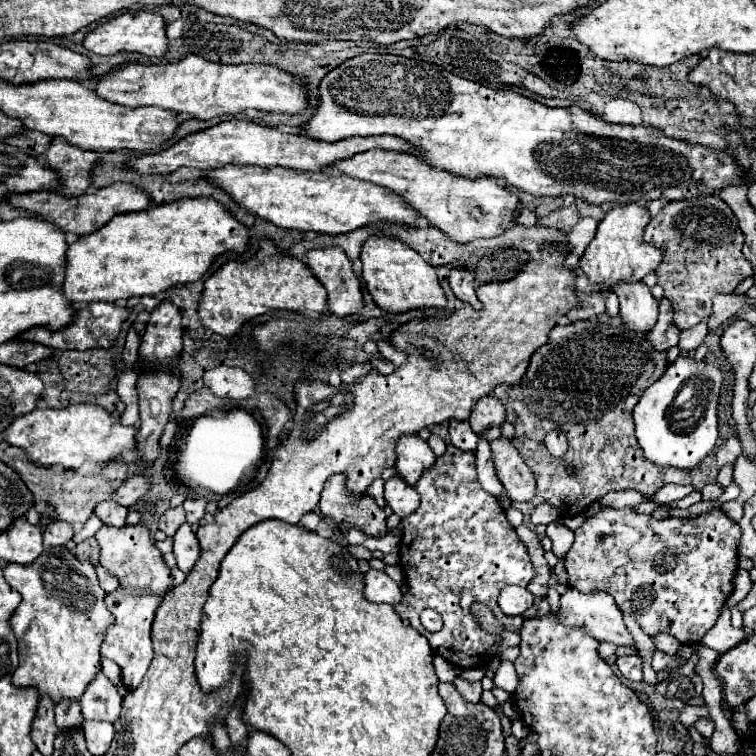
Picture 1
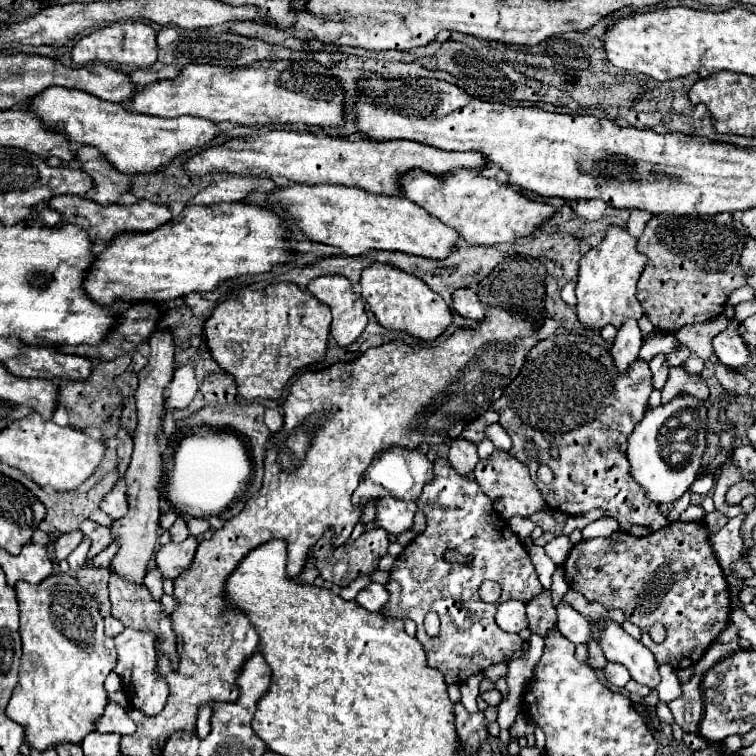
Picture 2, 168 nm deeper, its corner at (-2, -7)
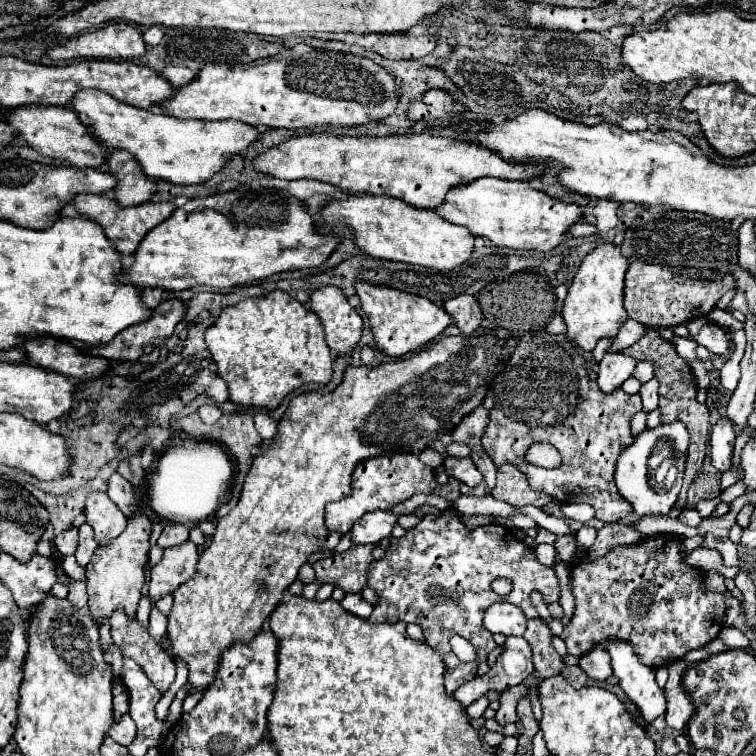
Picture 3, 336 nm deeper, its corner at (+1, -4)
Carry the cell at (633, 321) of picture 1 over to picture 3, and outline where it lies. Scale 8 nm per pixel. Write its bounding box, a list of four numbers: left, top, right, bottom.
[597,352,635,394]

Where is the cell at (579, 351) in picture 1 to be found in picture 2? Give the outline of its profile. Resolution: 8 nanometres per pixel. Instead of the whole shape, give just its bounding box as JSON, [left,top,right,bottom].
[492,331,668,531]

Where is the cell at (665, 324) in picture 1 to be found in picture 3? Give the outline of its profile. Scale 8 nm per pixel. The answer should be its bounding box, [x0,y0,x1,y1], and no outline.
[639,378,659,412]

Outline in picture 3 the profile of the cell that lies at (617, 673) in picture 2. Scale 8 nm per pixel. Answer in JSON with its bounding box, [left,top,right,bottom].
[579,644,613,680]

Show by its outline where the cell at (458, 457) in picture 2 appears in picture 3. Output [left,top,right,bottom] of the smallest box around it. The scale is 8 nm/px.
[443,456,483,488]

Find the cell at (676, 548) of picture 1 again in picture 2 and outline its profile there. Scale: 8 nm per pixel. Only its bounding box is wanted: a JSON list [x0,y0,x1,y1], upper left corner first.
[564,521,730,669]

